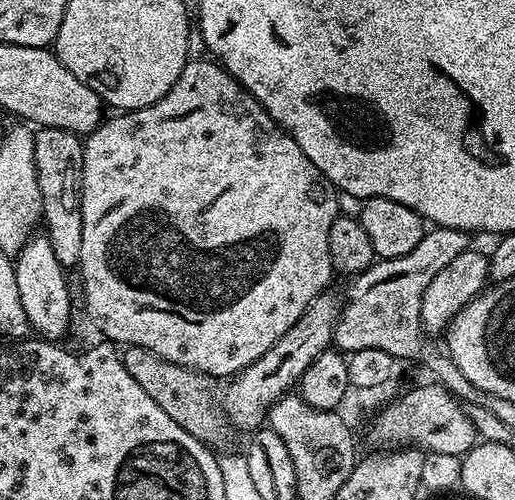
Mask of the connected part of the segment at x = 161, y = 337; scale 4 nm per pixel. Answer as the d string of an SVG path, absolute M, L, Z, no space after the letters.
M214 60L187 61L185 68L181 72L181 76L177 76L177 84L173 84L173 88L169 88L169 92L165 97L140 110L119 112L114 116L116 118L108 117L106 120L100 122L98 128L94 130L92 134L86 135L83 144L81 260L77 267L77 273L83 277L83 298L87 301L87 314L91 317L92 324L107 337L104 339L106 339L108 343L118 344L123 348L140 346L149 352L153 352L157 356L161 356L165 360L169 360L173 364L181 364L190 370L196 370L202 374L209 374L212 379L230 379L232 376L240 374L249 364L256 362L265 352L269 352L269 348L273 348L273 344L277 344L277 340L281 340L281 336L285 336L285 332L289 332L289 328L293 328L293 324L297 324L297 320L305 312L305 308L309 308L311 301L314 300L318 294L324 293L324 291L330 287L327 285L330 284L331 278L333 279L333 271L331 269L331 261L329 260L329 228L333 228L333 220L340 217L340 191L335 189L335 185L333 185L318 168L311 165L309 156L305 156L305 152L301 152L301 148L297 148L295 141L282 130L279 123L272 120L271 117L264 112L262 104L260 104L259 101L229 73L229 71L223 69L222 65Z

